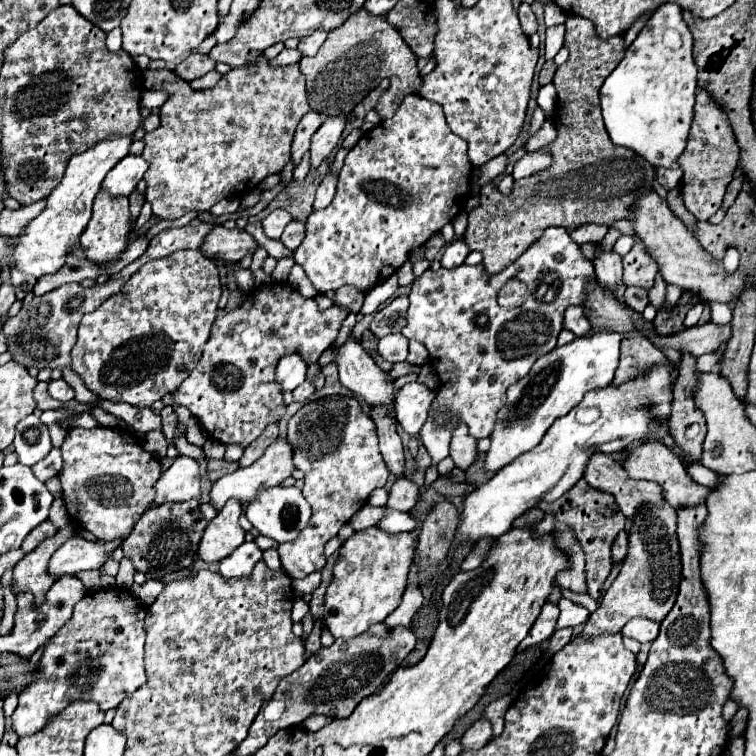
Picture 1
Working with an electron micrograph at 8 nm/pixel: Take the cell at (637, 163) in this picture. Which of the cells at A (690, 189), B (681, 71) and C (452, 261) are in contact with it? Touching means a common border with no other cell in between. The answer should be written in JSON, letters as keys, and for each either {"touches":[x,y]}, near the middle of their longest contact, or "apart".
{"A":"apart","B":{"touches":[606,126]},"C":{"touches":[467,244]}}

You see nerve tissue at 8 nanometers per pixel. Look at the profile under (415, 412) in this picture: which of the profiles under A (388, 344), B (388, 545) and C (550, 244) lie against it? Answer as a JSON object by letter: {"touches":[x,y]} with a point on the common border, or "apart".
{"A":"apart","B":"apart","C":{"touches":[428,412]}}

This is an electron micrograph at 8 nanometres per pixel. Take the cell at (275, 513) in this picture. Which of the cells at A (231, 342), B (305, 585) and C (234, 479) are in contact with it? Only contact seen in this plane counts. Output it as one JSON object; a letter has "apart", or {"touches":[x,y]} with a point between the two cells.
{"A":"apart","B":"apart","C":{"touches":[261,487]}}

